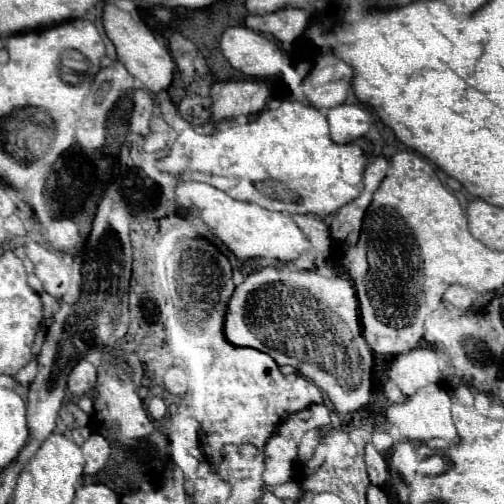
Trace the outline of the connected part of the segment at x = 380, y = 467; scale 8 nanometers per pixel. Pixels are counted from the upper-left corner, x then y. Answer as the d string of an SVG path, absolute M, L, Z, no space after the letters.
M371 443L365 445L365 465L369 479L375 486L382 486L389 478L388 464L381 453L373 449Z

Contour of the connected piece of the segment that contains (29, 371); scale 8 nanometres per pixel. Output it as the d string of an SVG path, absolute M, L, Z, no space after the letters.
M31 359L31 361L17 373L17 381L19 381L21 385L29 385L29 383L35 379L35 375L37 375L37 361Z

